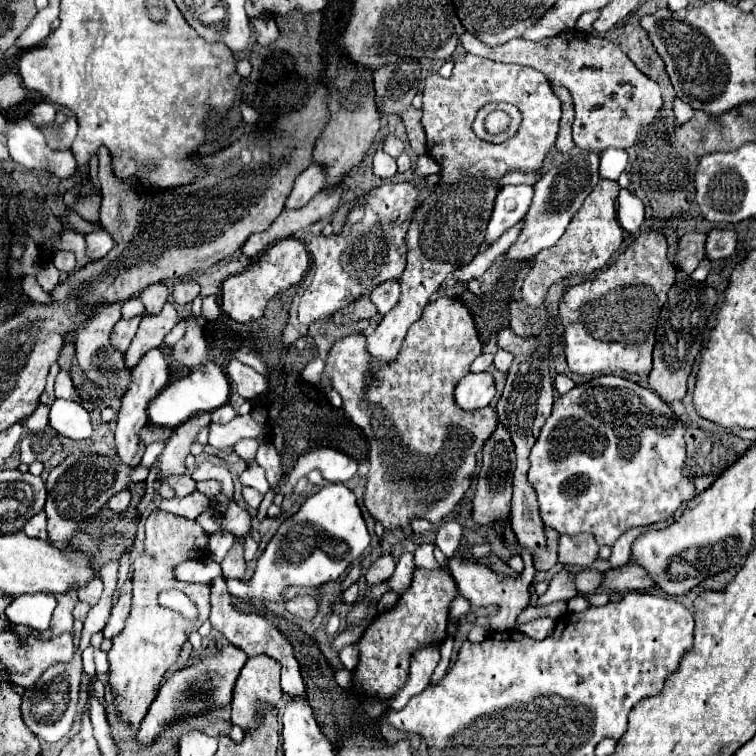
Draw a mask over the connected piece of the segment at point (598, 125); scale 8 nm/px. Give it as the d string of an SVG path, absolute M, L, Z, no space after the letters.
M572 30L540 42L510 40L496 48L482 44L472 34L464 34L460 42L470 54L498 62L532 66L546 76L550 86L568 88L576 110L574 144L580 150L602 154L608 148L626 150L634 146L644 126L654 124L664 106L660 86L650 76L640 72L616 44L592 34Z

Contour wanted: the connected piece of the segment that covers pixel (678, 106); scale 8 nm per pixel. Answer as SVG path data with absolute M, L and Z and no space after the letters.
M676 98L676 100L674 100L674 114L676 114L678 122L680 122L680 124L684 124L686 120L690 120L690 118L692 118L694 110L692 110L688 104L684 104L684 102L680 102L680 100Z

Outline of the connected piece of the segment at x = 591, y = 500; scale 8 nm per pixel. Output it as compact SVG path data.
M600 376L556 398L552 416L544 422L530 452L528 482L538 494L540 516L548 528L560 534L590 532L600 546L612 546L620 534L634 526L650 526L672 518L694 496L692 480L682 476L684 460L684 426L674 416L670 404L654 390L642 388L626 378Z

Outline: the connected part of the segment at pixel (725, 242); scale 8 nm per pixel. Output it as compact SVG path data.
M712 228L706 242L706 258L724 260L738 248L738 234L732 228Z

